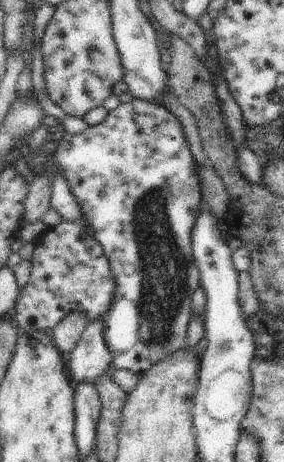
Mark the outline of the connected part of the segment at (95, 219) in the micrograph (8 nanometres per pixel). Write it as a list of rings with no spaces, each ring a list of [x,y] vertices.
[[[135,97],[130,103],[121,104],[117,109],[111,111],[109,118],[104,123],[96,127],[90,126],[89,129],[81,134],[66,134],[58,145],[59,149],[55,153],[56,166],[67,179],[71,191],[76,196],[83,211],[83,217],[90,221],[95,235],[106,248],[107,256],[110,257],[116,273],[118,295],[104,321],[106,324],[107,342],[110,344],[111,351],[114,352],[114,367],[119,370],[127,369],[144,376],[164,358],[179,352],[183,347],[187,346],[188,337],[190,336],[190,325],[195,317],[194,296],[202,287],[201,271],[198,265],[195,264],[193,235],[201,215],[204,194],[202,193],[202,177],[198,173],[198,165],[191,143],[188,141],[188,134],[180,117],[171,112],[169,107]]]

